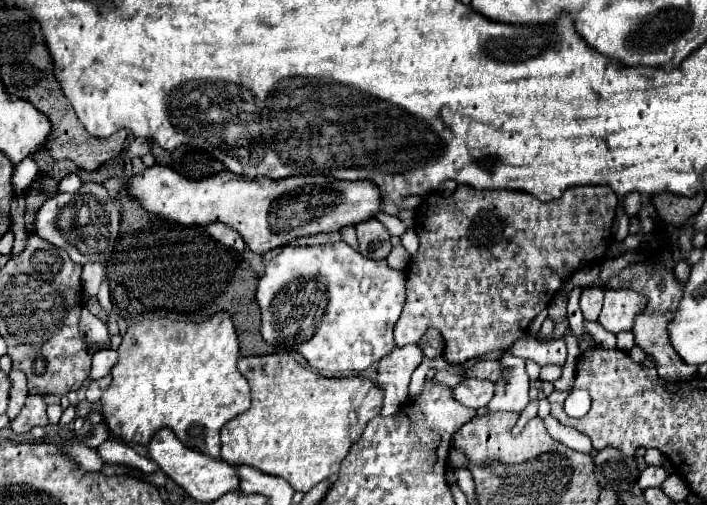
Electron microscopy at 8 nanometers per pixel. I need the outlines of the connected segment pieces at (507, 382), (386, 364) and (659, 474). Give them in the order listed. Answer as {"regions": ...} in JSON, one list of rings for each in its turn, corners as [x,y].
{"regions":[[[[516,357],[516,363],[520,363],[520,377],[508,377],[495,382],[495,394],[486,405],[486,413],[500,413],[500,411],[522,411],[528,403],[528,375],[526,375],[526,361]]],[[[414,343],[404,347],[394,345],[394,349],[378,361],[376,381],[384,389],[382,413],[390,415],[394,413],[394,409],[398,409],[398,405],[402,405],[402,401],[406,401],[410,377],[414,369],[422,363],[422,359],[424,359],[424,353],[420,345]]],[[[650,465],[650,467],[646,467],[646,469],[642,471],[642,475],[640,475],[640,479],[638,479],[638,485],[640,485],[642,489],[648,489],[648,487],[660,487],[662,481],[664,481],[666,477],[668,477],[668,471],[664,471],[662,467]]]]}

